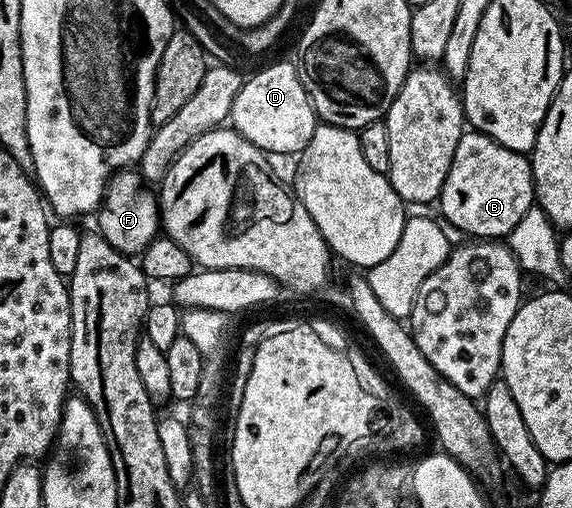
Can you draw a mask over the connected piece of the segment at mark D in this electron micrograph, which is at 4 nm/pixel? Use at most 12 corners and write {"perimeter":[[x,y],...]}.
{"perimeter":[[292,60],[242,80],[229,121],[266,155],[319,124]]}

